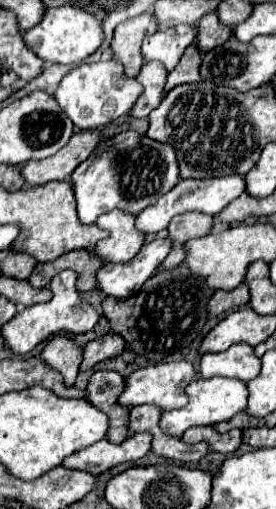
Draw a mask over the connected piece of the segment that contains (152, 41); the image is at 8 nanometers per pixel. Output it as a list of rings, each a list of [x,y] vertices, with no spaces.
[[[175,25],[169,29],[161,29],[143,41],[143,57],[145,61],[161,61],[169,71],[175,69],[185,49],[195,41],[199,25]]]

